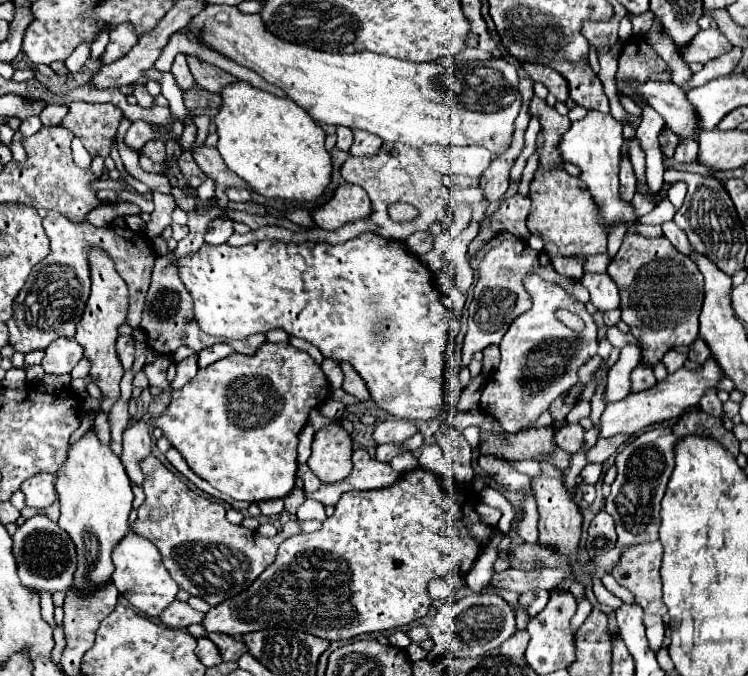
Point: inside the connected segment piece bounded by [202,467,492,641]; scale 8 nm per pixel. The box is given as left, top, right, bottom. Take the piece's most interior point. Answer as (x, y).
(366, 570)

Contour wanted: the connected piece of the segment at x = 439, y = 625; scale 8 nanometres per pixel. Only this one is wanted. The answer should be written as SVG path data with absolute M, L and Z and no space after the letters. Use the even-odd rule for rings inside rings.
M474 593L456 601L444 603L428 629L434 651L438 655L454 655L454 657L478 657L486 651L500 647L510 635L516 631L516 611L494 593Z

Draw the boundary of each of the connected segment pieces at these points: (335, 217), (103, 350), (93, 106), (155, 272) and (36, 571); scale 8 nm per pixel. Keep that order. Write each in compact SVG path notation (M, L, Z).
M344 183L336 189L334 197L320 209L312 213L312 219L318 227L326 231L340 229L346 223L354 223L358 219L364 219L372 213L372 207L368 203L368 195L362 187Z
M100 249L90 253L90 275L92 275L92 293L90 293L90 299L82 313L82 319L76 325L74 339L84 347L84 357L90 361L90 377L104 395L104 399L100 401L100 411L108 413L120 397L120 379L124 375L124 369L118 361L114 343L118 337L118 327L126 319L128 287L126 287L124 279L116 273L114 261L108 255L104 255Z
M70 103L62 127L70 129L90 157L108 157L124 113L112 103Z
M158 257L156 265L152 269L150 277L150 289L146 293L146 307L142 311L142 323L140 329L146 333L146 345L156 351L158 355L170 355L174 353L180 345L190 347L192 351L202 351L204 347L210 347L218 343L218 337L206 335L200 331L200 327L194 321L192 315L192 299L190 293L186 291L184 283L178 279L176 265L168 257Z
M34 515L26 519L24 525L18 527L12 539L14 539L14 557L18 563L18 575L26 587L32 587L36 591L48 589L50 593L70 587L76 569L76 549L68 533L60 529L58 523L54 523L46 515Z

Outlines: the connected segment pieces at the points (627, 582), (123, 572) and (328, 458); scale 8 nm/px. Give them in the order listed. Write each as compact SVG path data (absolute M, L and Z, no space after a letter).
M660 541L640 543L634 547L626 547L626 551L622 551L620 555L620 561L612 569L614 579L634 593L636 603L646 613L656 615L664 615L668 611L662 601L660 561L662 561Z
M128 533L116 545L112 559L114 559L114 565L116 565L116 571L112 575L114 587L118 589L120 595L124 595L130 601L132 607L142 611L144 615L158 617L176 599L178 585L170 577L170 573L166 571L158 547L152 541L148 541L146 537L140 537L136 533Z
M340 423L328 425L314 435L308 467L324 483L338 483L352 471L352 439Z

